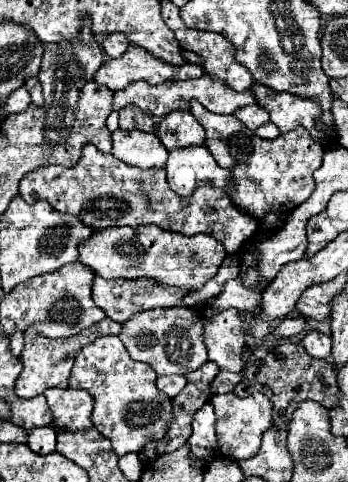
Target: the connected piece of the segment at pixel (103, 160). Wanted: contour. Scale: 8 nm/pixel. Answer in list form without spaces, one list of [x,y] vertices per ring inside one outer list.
[[[92,145],[84,147],[82,159],[74,167],[48,165],[28,173],[20,181],[20,195],[28,203],[46,199],[56,211],[72,213],[96,229],[114,225],[140,227],[152,223],[184,235],[208,233],[216,237],[228,253],[236,253],[240,245],[258,229],[258,221],[240,213],[232,201],[220,193],[220,189],[202,185],[196,189],[196,193],[192,193],[192,197],[180,197],[168,187],[164,169],[144,171],[140,167],[118,161],[114,155],[102,155]]]

